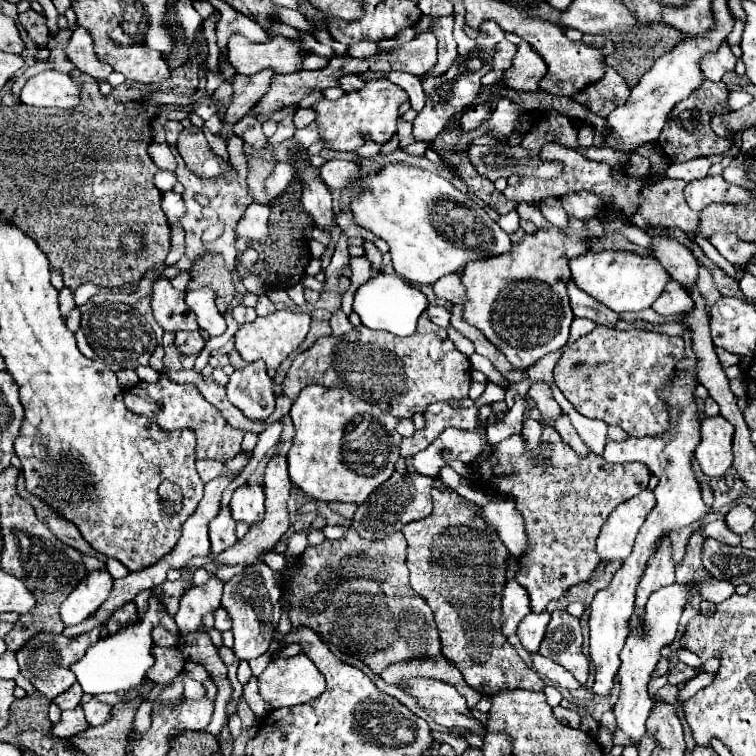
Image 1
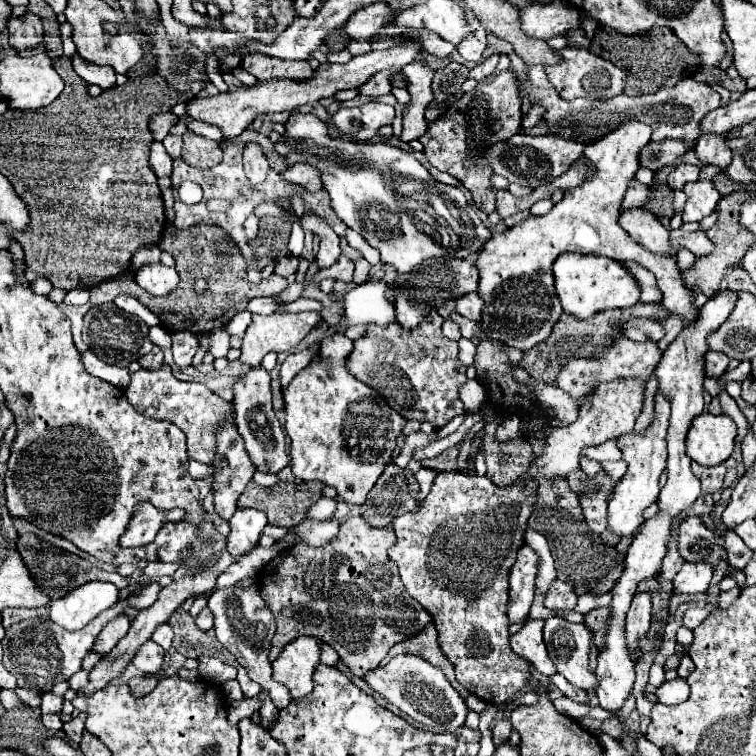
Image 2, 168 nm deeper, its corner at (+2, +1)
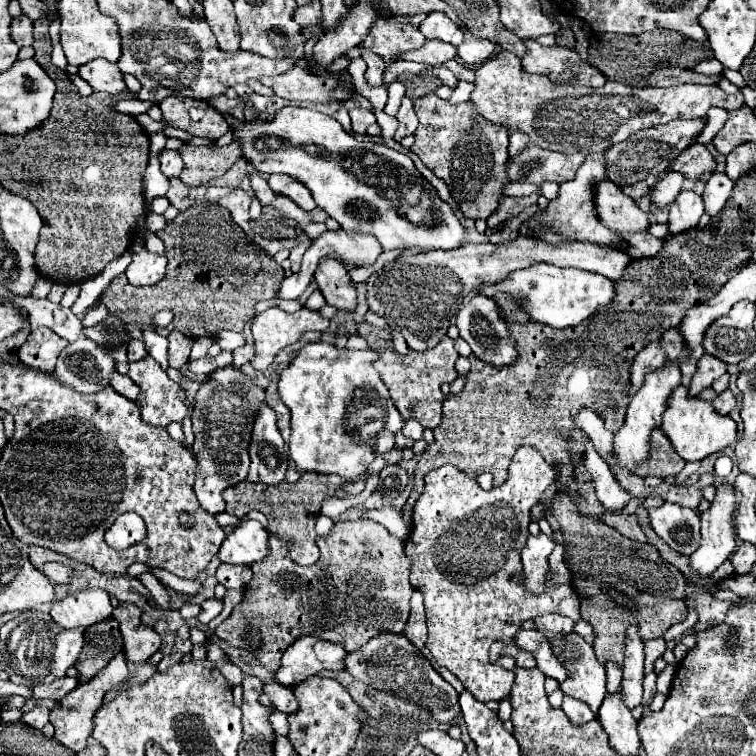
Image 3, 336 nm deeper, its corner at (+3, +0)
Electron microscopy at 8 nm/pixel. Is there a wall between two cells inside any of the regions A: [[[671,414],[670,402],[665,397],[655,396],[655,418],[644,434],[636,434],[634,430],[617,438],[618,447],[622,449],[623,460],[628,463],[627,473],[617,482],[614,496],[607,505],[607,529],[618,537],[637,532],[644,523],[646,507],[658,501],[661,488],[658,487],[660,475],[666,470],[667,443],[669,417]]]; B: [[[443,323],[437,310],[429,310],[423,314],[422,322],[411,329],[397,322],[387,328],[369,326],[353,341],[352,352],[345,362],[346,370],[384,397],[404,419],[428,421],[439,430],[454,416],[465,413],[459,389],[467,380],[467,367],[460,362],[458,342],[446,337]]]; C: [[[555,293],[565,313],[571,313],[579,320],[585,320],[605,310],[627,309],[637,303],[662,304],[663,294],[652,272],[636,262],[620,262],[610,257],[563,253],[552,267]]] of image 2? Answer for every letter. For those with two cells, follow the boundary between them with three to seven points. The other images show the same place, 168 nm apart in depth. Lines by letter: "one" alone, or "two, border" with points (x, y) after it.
A: one
B: one
C: two, border (623, 262), (639, 287), (640, 301)

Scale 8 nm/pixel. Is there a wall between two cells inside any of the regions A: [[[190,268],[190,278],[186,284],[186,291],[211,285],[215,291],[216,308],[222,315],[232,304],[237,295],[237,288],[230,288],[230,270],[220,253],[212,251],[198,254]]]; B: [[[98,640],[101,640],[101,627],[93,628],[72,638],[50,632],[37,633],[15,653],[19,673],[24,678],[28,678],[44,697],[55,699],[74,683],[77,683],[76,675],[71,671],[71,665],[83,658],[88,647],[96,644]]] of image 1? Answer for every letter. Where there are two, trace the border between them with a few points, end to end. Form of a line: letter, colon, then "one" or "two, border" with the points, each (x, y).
A: one
B: one

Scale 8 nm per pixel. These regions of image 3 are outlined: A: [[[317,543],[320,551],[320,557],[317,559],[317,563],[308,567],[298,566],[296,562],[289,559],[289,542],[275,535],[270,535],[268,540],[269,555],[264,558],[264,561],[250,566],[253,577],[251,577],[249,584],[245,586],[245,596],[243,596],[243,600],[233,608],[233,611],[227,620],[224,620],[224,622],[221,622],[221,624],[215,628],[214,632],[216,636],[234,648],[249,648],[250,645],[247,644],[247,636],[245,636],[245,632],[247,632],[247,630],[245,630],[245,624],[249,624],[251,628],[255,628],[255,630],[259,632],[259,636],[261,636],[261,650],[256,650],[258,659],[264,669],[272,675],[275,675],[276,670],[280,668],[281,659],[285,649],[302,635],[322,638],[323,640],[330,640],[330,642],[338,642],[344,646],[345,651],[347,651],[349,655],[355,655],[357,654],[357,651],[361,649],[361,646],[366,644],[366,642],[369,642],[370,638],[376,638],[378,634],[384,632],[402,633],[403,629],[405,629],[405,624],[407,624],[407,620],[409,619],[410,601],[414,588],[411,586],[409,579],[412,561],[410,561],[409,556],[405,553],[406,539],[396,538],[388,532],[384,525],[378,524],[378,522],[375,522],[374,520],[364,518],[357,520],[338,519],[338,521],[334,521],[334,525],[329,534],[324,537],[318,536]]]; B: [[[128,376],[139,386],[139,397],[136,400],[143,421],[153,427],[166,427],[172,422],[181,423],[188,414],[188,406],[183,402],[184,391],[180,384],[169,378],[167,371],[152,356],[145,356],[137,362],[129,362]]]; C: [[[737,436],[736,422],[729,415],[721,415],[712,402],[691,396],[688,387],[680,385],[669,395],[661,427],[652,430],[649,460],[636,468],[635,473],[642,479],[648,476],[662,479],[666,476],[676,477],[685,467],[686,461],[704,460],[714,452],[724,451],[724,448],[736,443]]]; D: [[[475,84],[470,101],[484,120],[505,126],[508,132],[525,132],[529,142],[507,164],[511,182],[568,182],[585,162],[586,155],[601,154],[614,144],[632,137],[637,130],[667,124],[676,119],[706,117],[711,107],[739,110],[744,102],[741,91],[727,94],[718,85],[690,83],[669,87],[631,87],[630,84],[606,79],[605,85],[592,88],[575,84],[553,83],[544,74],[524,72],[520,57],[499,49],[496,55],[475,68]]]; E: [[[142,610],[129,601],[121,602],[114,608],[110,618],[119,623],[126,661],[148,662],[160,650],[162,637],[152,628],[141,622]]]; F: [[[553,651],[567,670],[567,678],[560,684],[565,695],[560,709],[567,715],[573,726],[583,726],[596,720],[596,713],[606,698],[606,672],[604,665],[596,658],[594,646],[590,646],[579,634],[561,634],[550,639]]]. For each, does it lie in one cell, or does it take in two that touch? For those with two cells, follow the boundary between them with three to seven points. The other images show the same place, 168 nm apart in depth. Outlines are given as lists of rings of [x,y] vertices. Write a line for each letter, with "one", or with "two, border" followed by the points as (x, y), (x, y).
A: one
B: one
C: two, border (660, 427), (660, 430), (672, 447), (686, 460)
D: two, border (528, 143), (543, 149), (565, 153), (580, 151), (586, 154)
E: one
F: two, border (565, 695), (583, 701), (595, 713)

